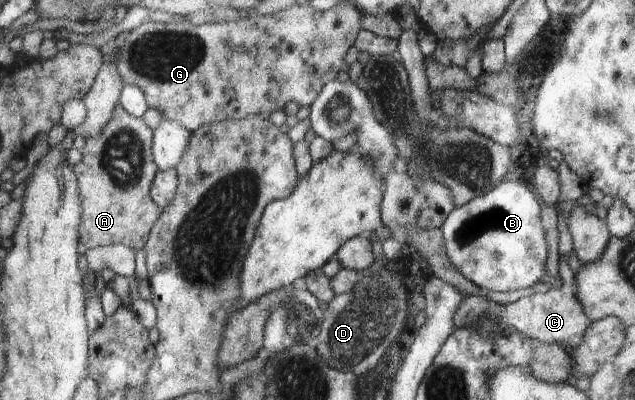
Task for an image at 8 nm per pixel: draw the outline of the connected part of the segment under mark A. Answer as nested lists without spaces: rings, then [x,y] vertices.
[[[121,105],[113,109],[111,120],[95,138],[85,139],[85,146],[80,150],[80,163],[72,166],[78,175],[79,192],[82,199],[82,226],[79,231],[87,249],[107,245],[124,244],[133,252],[145,248],[154,224],[162,213],[150,195],[158,165],[154,163],[152,140],[154,132],[141,117],[131,116]]]

